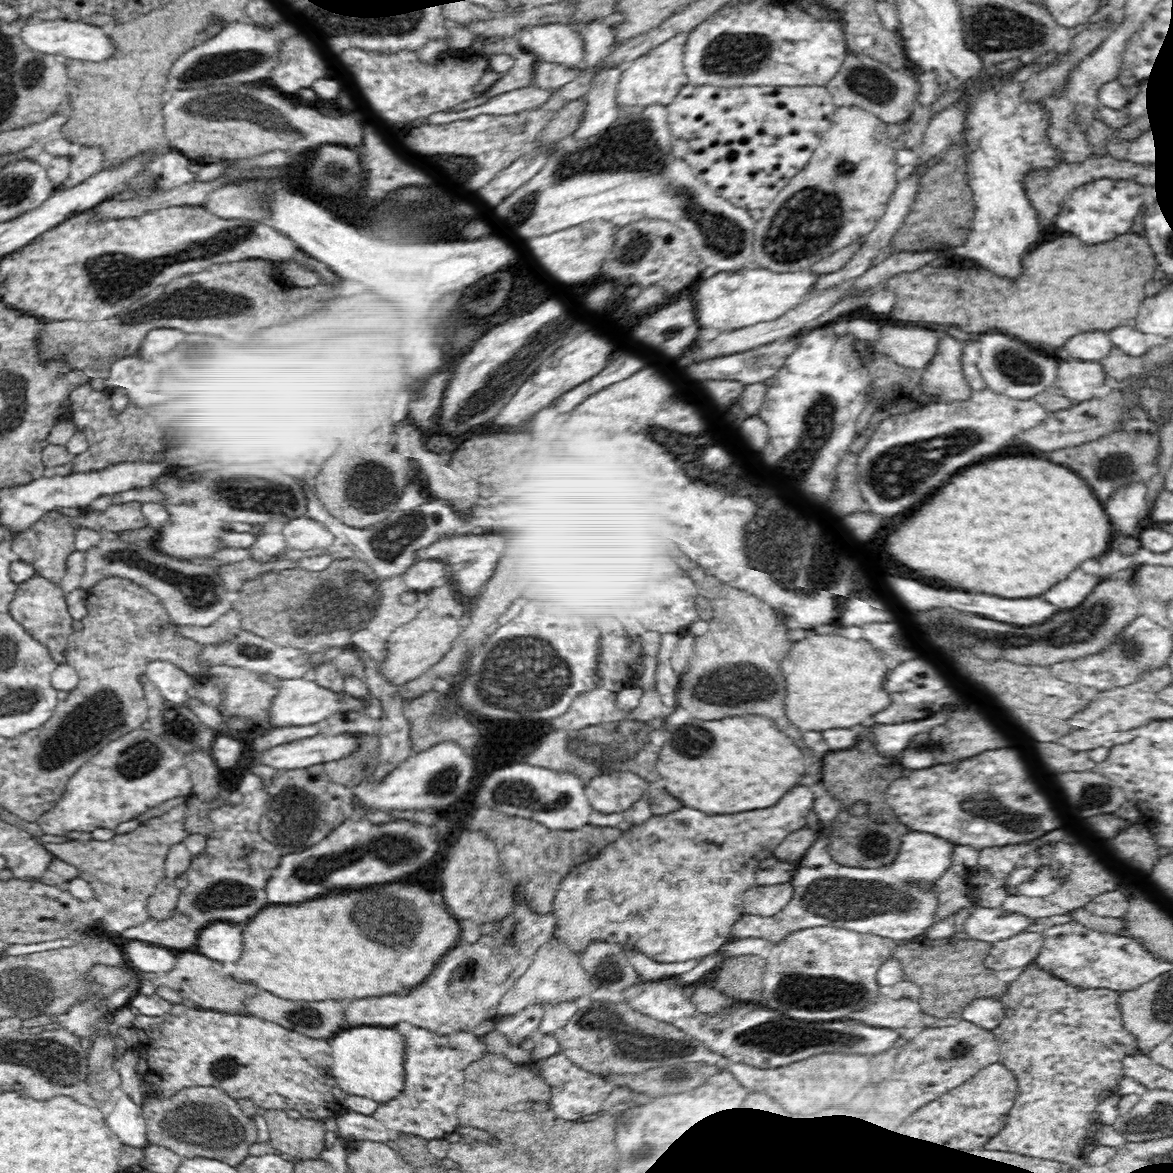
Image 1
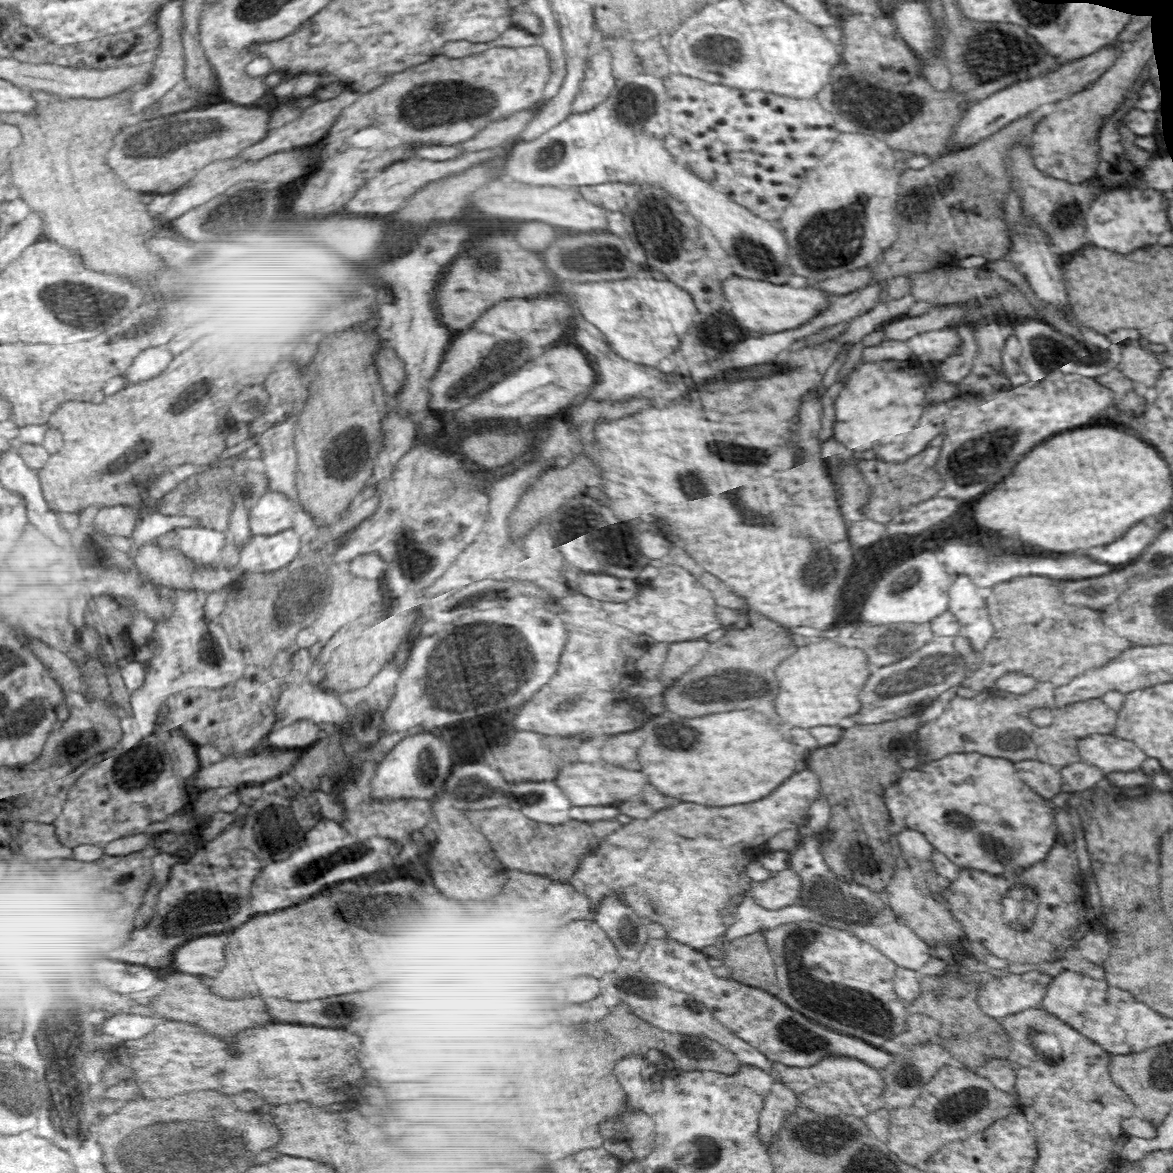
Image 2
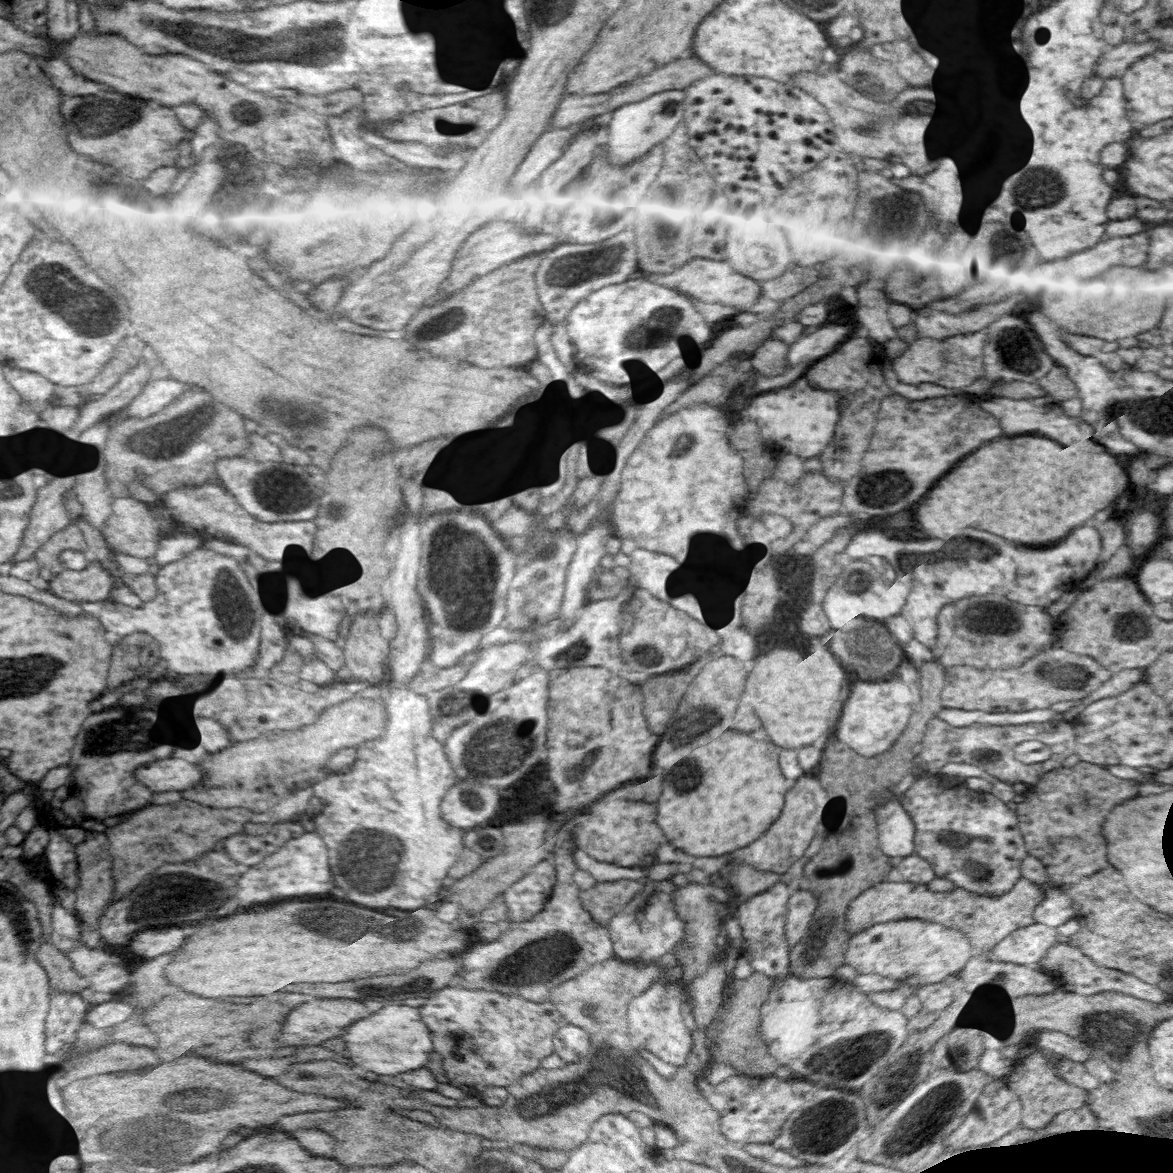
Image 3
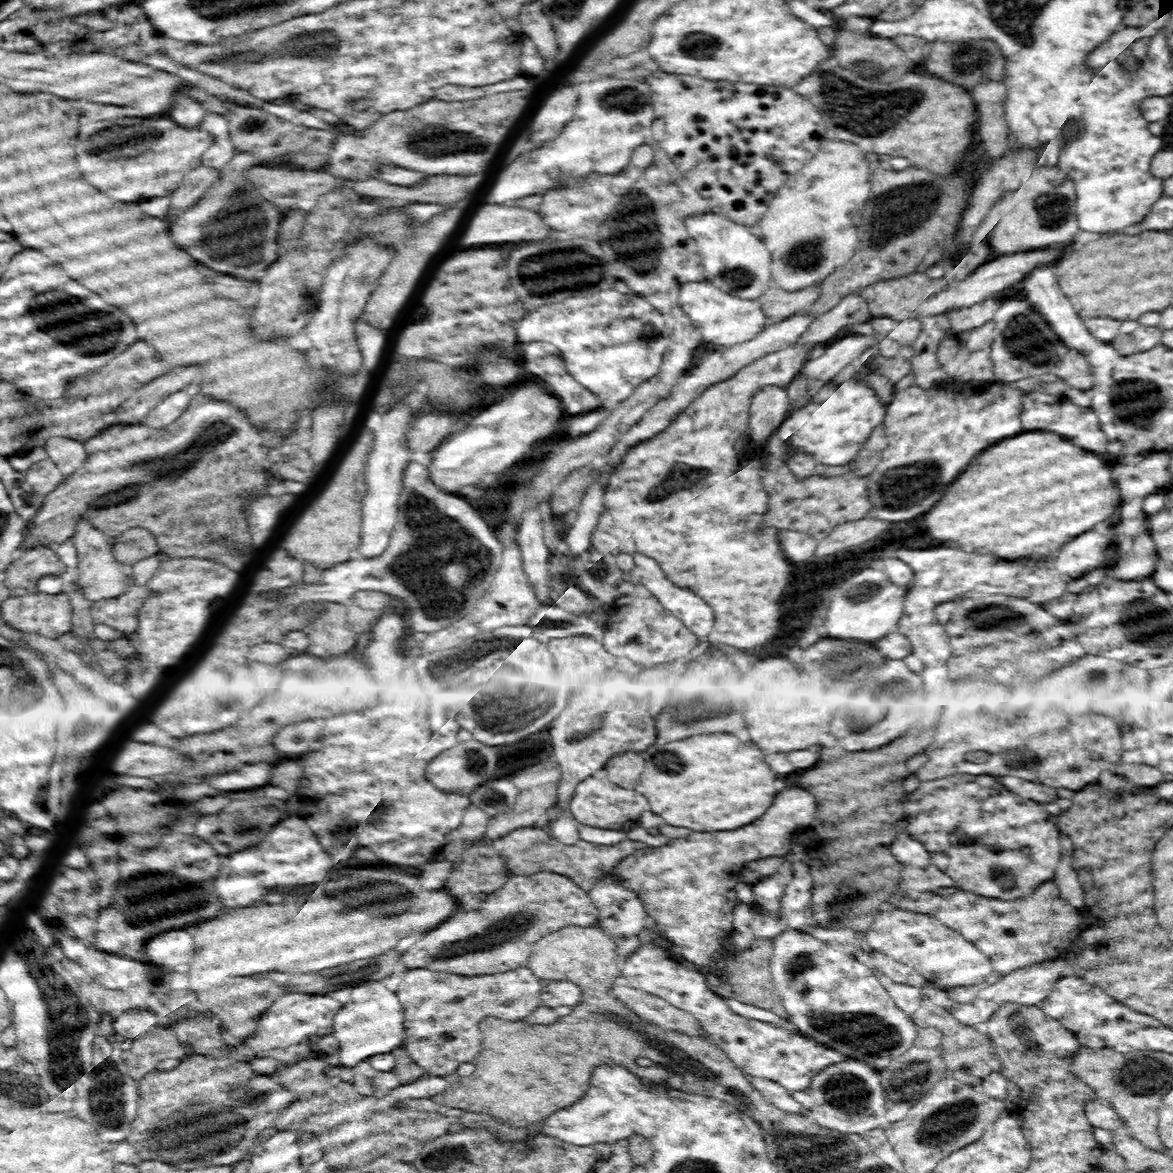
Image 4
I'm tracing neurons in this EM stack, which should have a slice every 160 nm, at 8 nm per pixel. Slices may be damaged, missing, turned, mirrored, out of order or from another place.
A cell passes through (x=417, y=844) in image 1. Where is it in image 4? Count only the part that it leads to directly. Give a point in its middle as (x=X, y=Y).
(x=290, y=857)

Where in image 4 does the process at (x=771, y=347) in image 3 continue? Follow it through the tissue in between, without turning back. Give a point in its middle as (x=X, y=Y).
(x=769, y=407)

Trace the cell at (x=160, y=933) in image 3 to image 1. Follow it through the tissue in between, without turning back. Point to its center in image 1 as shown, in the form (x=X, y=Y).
(x=221, y=941)

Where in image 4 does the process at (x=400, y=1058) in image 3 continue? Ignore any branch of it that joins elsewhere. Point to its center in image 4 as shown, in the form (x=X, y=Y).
(x=372, y=1024)

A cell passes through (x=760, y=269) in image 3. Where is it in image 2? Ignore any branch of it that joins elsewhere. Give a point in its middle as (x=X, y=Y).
(x=623, y=140)

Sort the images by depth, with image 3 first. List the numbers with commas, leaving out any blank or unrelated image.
3, 4, 2, 1

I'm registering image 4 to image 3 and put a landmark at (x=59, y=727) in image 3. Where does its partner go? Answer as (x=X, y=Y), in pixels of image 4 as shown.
(x=30, y=756)

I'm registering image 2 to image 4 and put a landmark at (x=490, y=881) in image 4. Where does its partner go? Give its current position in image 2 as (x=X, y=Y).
(x=479, y=882)

